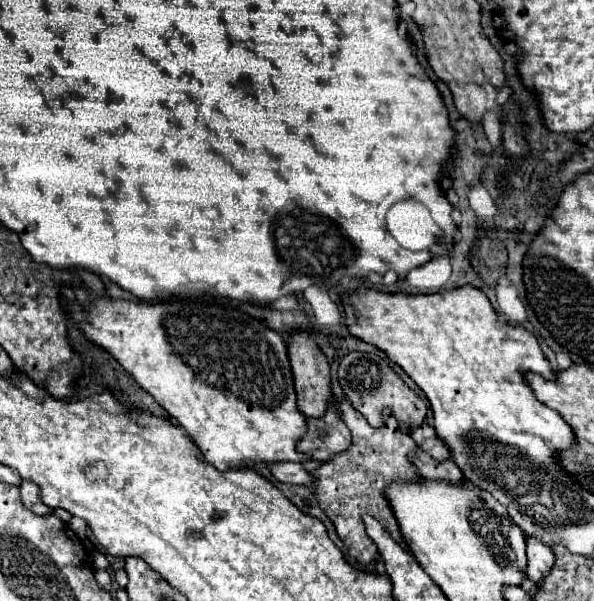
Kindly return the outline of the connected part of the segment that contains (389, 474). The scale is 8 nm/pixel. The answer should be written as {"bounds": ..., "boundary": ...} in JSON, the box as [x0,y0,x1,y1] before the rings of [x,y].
{"bounds":[313,400,421,566],"boundary":[[[335,400],[337,410],[341,412],[347,428],[353,434],[353,444],[349,450],[335,454],[331,460],[327,460],[321,468],[313,470],[313,476],[317,478],[317,500],[321,508],[327,512],[327,516],[333,520],[339,538],[347,546],[349,554],[361,562],[363,566],[369,566],[371,562],[377,562],[381,556],[377,552],[377,546],[365,532],[365,522],[361,520],[363,514],[373,516],[375,520],[381,520],[381,524],[387,528],[387,532],[399,542],[405,544],[403,534],[399,530],[399,522],[391,510],[391,504],[385,496],[385,490],[391,482],[415,482],[421,480],[421,474],[417,474],[415,464],[409,460],[407,454],[407,440],[409,434],[403,434],[395,422],[395,416],[387,410],[385,412],[385,426],[383,430],[373,430],[367,420],[347,402]]]}

